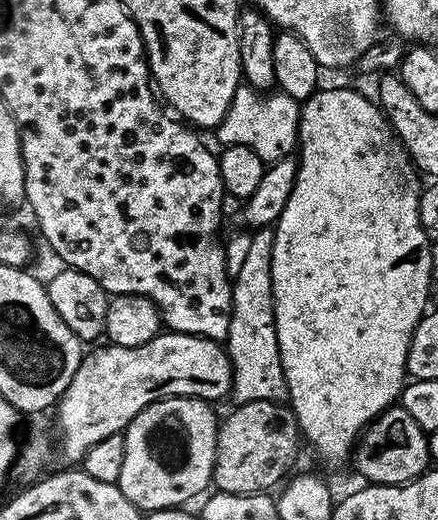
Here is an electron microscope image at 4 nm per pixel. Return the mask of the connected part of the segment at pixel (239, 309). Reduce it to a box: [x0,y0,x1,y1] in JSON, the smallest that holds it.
[225,227,287,404]

